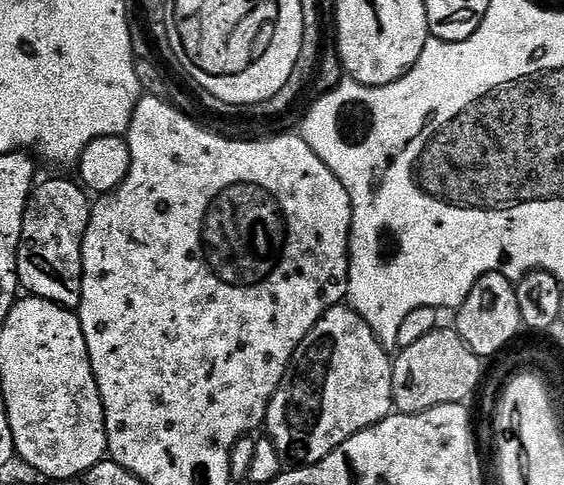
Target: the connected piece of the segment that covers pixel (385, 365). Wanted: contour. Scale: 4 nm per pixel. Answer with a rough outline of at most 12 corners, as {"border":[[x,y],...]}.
{"border":[[342,304],[288,363],[265,433],[316,465],[391,416],[393,357]]}

